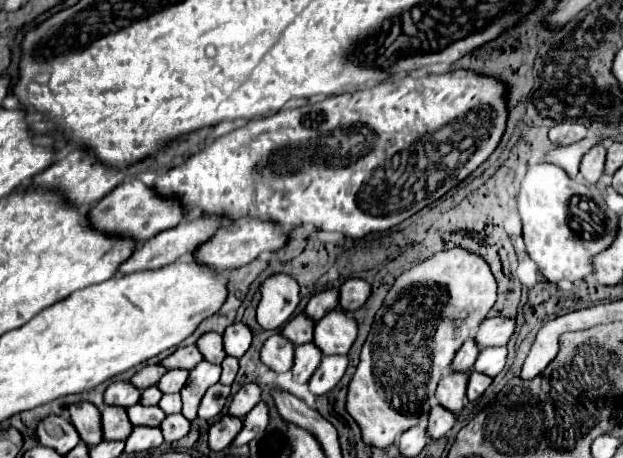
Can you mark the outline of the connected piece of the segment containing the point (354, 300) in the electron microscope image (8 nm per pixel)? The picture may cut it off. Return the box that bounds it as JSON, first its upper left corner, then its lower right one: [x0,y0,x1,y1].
[339,279,371,313]

